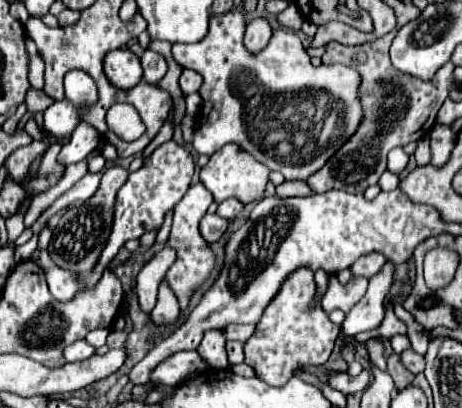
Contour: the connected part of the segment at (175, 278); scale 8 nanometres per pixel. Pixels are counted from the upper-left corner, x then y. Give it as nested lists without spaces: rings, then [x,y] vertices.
[[[202,183],[198,185],[192,185],[188,189],[188,193],[182,197],[182,201],[174,207],[174,223],[172,223],[172,231],[170,231],[170,239],[168,239],[168,245],[176,249],[176,261],[174,265],[168,269],[166,273],[166,281],[168,285],[172,287],[172,291],[176,293],[178,301],[180,301],[180,309],[186,309],[188,301],[190,301],[190,295],[192,291],[202,285],[210,271],[208,271],[208,255],[214,255],[208,247],[208,243],[204,241],[204,237],[200,235],[198,231],[198,223],[200,219],[206,215],[210,203],[212,203],[212,195],[206,191],[206,187]]]

